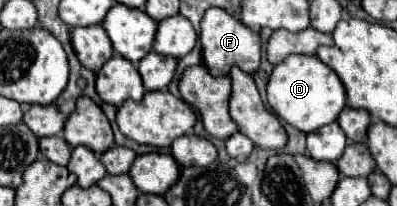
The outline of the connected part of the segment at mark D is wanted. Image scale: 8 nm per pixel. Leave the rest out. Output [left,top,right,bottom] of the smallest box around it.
[268,54,346,132]

